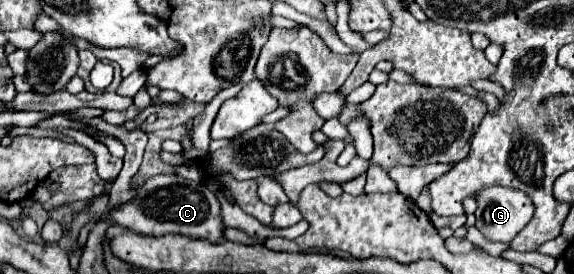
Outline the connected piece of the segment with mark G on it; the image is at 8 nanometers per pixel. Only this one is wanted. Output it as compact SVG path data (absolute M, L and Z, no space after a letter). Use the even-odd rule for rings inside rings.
M489 186L477 194L475 226L489 242L513 240L533 216L533 202L519 190Z

